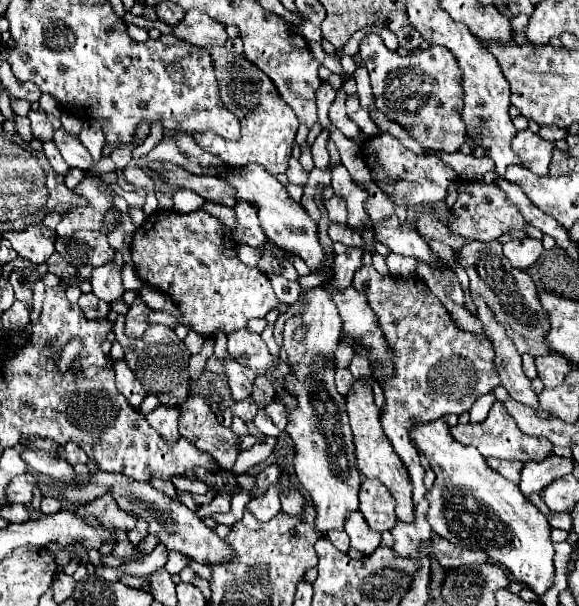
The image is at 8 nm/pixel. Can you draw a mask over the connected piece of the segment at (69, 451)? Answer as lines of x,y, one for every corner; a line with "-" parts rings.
66,443
66,445
64,445
64,451
66,451
66,461
68,461
70,465
88,463
88,457
86,457
86,453
84,453
82,447
78,447
78,445
74,445
74,443

